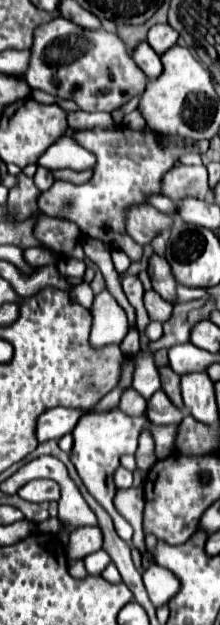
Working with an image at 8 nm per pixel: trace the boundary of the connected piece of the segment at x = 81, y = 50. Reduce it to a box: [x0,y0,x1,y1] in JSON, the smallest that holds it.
[25,16,147,112]

